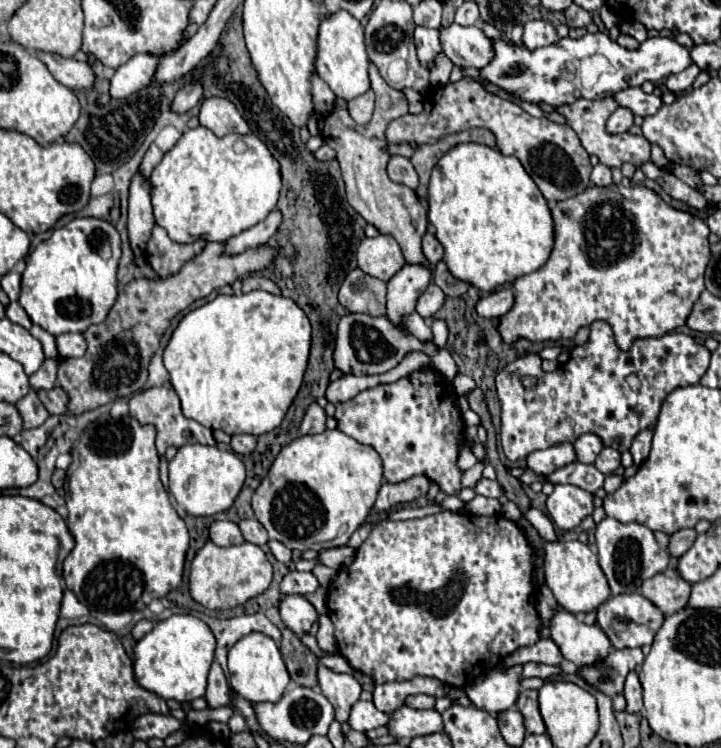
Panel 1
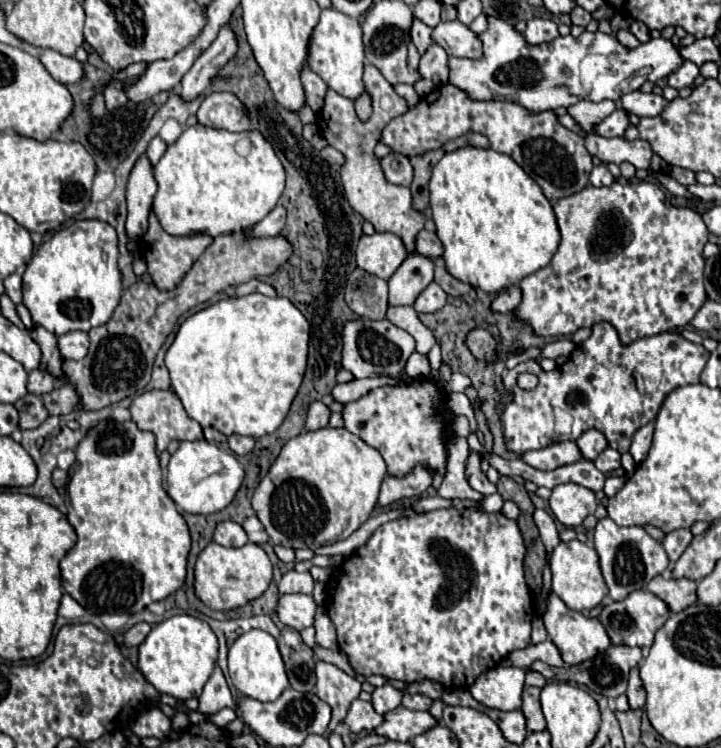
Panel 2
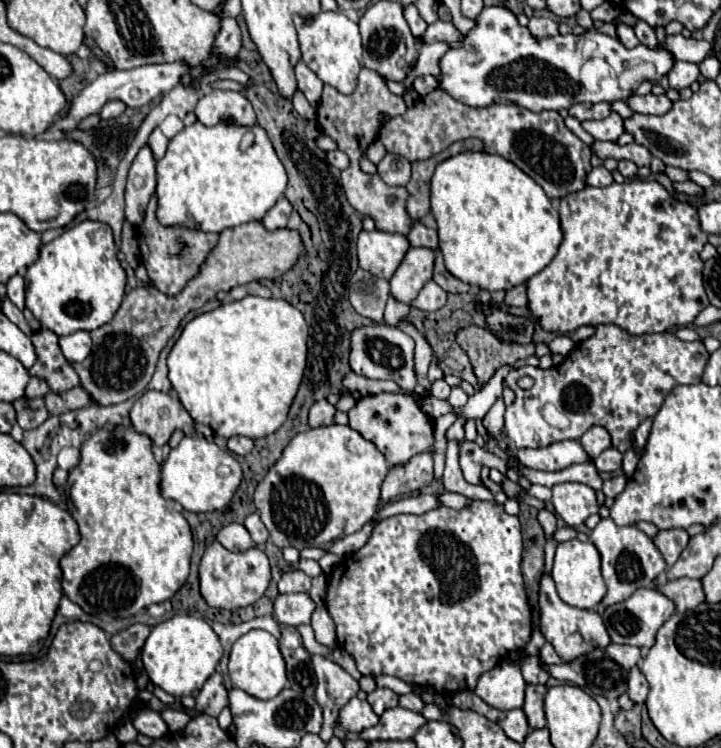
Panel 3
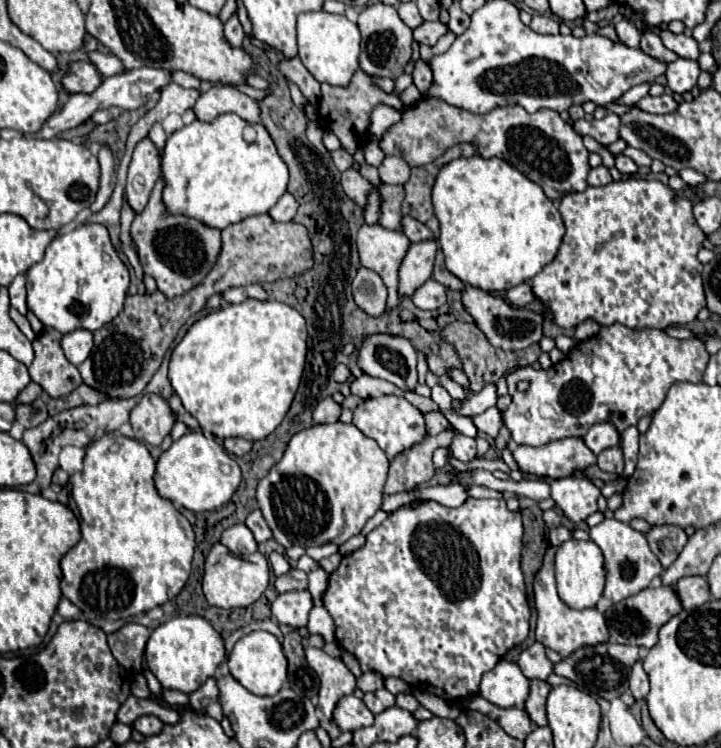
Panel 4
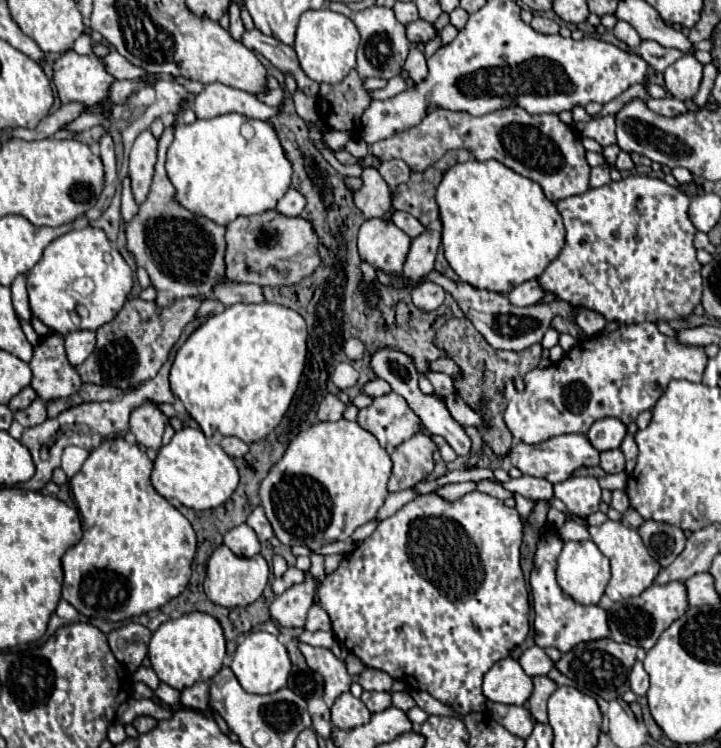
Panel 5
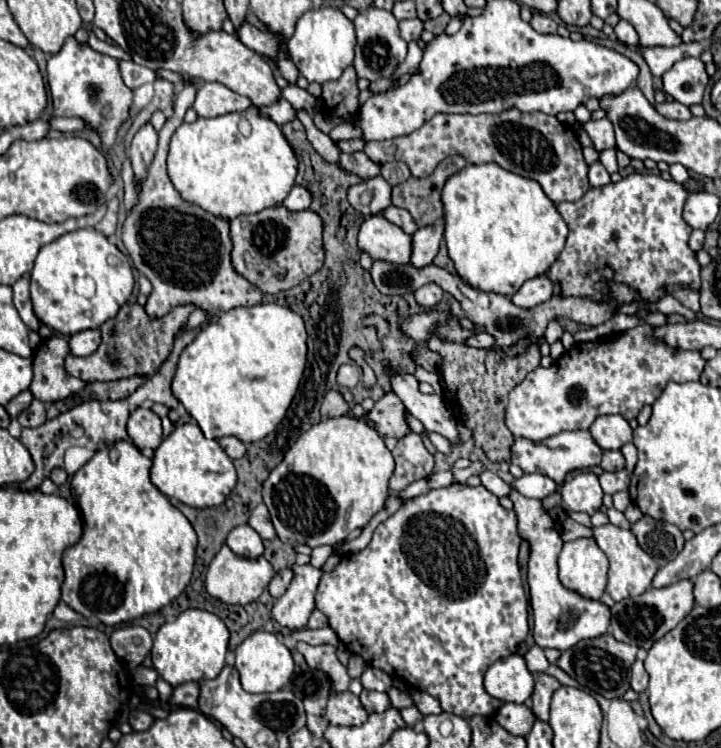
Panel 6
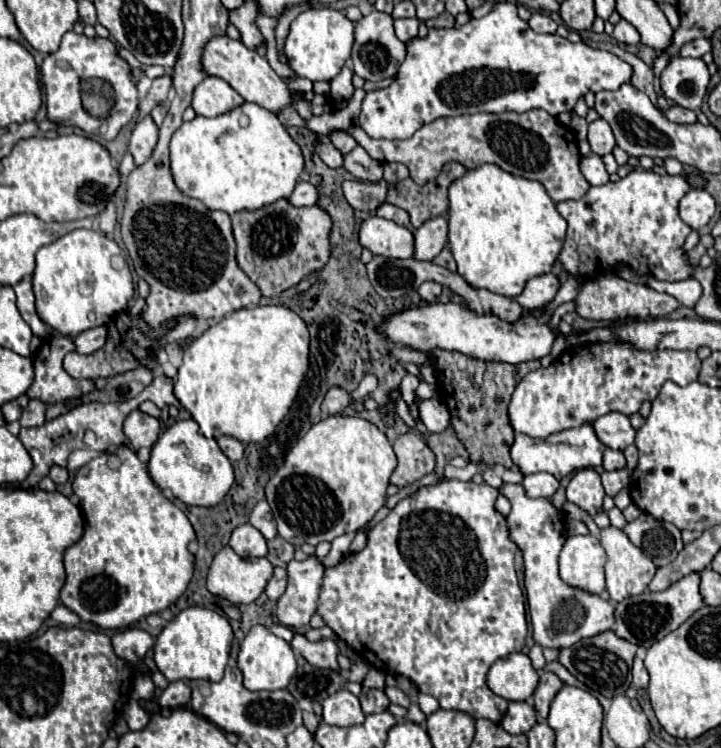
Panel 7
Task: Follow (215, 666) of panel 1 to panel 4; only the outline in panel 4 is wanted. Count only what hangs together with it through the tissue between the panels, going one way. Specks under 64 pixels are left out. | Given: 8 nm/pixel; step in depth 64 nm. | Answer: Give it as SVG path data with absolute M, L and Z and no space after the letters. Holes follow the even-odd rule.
M208 678L196 692L190 694L190 706L194 712L208 714L216 720L222 720L222 704L216 678Z

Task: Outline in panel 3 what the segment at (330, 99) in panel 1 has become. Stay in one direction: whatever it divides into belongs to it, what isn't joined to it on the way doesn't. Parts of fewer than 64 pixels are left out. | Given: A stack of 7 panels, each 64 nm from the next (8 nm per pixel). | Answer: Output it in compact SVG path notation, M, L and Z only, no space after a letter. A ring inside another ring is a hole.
M298 62L296 64L296 80L298 80L300 92L306 96L306 100L310 102L310 106L312 108L318 108L324 82L304 62Z

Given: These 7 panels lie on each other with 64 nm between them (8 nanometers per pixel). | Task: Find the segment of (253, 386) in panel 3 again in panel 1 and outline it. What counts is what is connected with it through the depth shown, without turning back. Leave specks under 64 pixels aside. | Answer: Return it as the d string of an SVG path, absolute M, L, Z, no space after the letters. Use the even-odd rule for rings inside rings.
M254 290L240 296L218 294L200 308L190 310L170 336L164 348L164 366L170 372L170 382L182 402L182 414L198 424L224 430L226 434L260 436L280 426L286 410L300 390L308 364L312 328L302 308L284 296L274 296L264 290Z

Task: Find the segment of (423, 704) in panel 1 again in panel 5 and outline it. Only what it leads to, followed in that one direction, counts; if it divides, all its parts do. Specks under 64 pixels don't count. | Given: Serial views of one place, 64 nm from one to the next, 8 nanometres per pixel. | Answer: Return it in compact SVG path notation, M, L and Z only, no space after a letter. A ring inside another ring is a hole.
M392 692L392 702L394 702L396 708L400 708L400 710L404 710L404 712L416 706L414 698L412 698L408 692Z

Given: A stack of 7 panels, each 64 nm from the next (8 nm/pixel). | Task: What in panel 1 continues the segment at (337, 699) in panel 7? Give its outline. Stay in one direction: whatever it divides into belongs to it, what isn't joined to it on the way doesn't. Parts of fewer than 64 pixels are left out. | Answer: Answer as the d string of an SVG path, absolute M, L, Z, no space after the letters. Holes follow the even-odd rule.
M358 700L354 706L352 706L352 712L350 712L350 718L348 718L348 724L352 726L352 730L358 730L358 732L370 732L370 730L376 730L380 726L386 726L390 720L388 714L376 710L376 706L372 702L362 702Z

